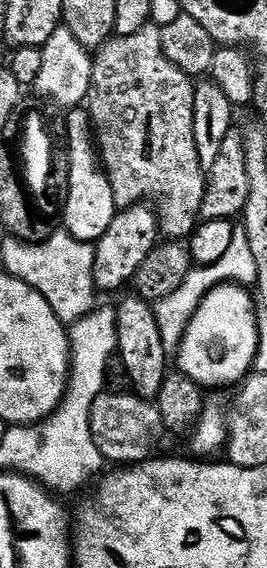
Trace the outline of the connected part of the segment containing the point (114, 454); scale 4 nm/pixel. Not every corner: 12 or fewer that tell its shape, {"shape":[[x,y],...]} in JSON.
{"shape":[[105,391],[92,438],[108,463],[149,460],[166,433],[151,400]]}

